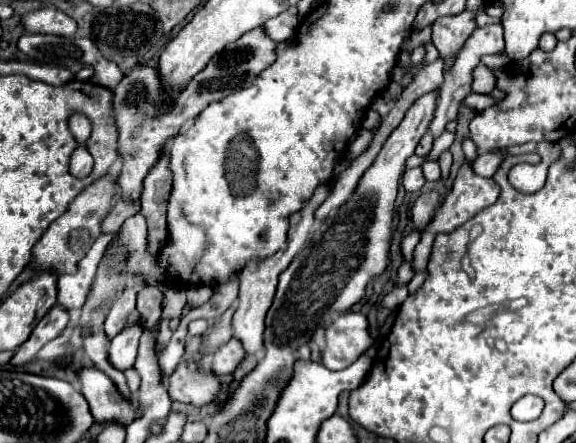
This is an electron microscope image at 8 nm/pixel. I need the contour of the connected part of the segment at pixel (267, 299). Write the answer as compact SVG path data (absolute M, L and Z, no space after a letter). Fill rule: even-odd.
M331 178L331 182L323 182L323 186L319 186L319 190L315 190L315 194L311 196L311 202L307 202L307 206L303 210L299 210L299 214L291 214L291 230L287 230L287 242L275 254L271 254L271 258L263 258L263 262L251 262L251 266L247 266L247 270L241 270L237 312L233 316L233 326L235 326L233 336L243 342L243 348L245 348L247 356L241 362L241 366L235 370L235 382L231 384L231 390L235 390L239 386L239 380L255 368L255 364L259 360L259 352L263 354L263 328L265 328L263 322L265 322L265 314L267 314L267 310L273 302L273 296L275 296L277 276L289 266L293 256L305 246L305 242L309 238L309 232L313 230L313 222L315 222L313 214L323 204L327 194L331 194L331 186L335 186L335 178Z

